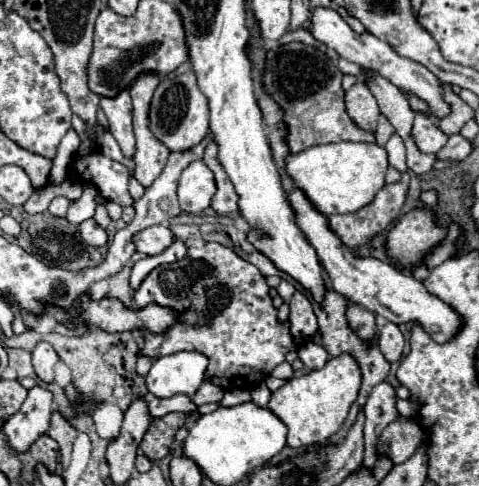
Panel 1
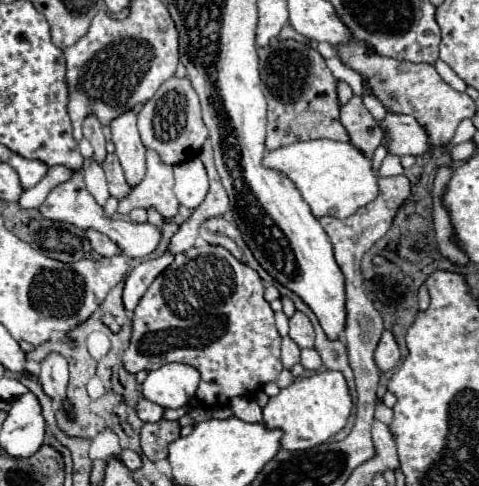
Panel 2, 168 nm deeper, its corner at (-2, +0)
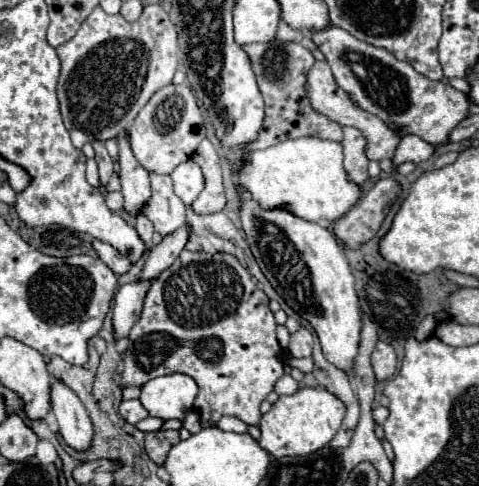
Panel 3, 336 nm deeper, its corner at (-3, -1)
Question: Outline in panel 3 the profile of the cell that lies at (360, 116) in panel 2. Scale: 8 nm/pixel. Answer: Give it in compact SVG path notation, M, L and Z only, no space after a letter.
M343 127L343 131L345 131L345 137L341 145L343 145L343 155L345 155L347 179L363 187L365 181L369 179L367 175L369 159L365 157L365 137L359 133L359 129L353 129L353 127Z

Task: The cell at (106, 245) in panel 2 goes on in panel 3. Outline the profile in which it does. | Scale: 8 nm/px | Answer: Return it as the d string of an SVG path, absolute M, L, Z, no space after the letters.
M95 239L95 241L93 241L93 249L97 251L99 259L101 259L115 275L123 275L123 273L129 271L129 267L131 267L129 259L123 257L123 255L121 255L117 249L113 249L111 245L107 245L107 243Z

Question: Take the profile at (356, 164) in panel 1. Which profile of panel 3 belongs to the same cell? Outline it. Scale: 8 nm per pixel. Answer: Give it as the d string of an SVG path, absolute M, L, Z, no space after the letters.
M301 137L263 151L249 151L237 163L233 177L237 191L249 191L261 209L287 209L289 213L313 223L343 217L361 193L359 185L347 181L341 143L317 137Z

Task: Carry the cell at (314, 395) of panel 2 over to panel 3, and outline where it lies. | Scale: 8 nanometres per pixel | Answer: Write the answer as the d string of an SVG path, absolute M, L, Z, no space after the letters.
M305 387L293 395L283 395L273 403L271 411L261 417L261 449L271 457L305 457L325 447L339 431L345 417L345 405L323 387Z

